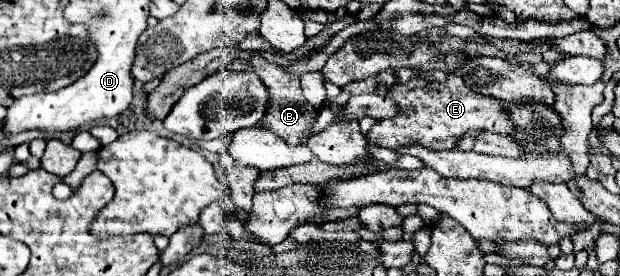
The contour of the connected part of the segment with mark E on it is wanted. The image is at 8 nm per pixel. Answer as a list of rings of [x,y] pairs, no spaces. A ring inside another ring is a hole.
[[[450,73],[446,81],[436,83],[436,81],[414,81],[406,85],[396,87],[396,97],[402,99],[398,101],[398,115],[392,119],[378,121],[372,131],[368,133],[368,141],[398,151],[400,147],[408,143],[418,143],[418,145],[428,145],[430,149],[456,149],[460,139],[466,133],[472,131],[492,131],[498,135],[512,135],[514,133],[514,123],[506,111],[506,105],[500,103],[494,97],[484,97],[480,93],[472,93],[462,81],[460,75]]]

